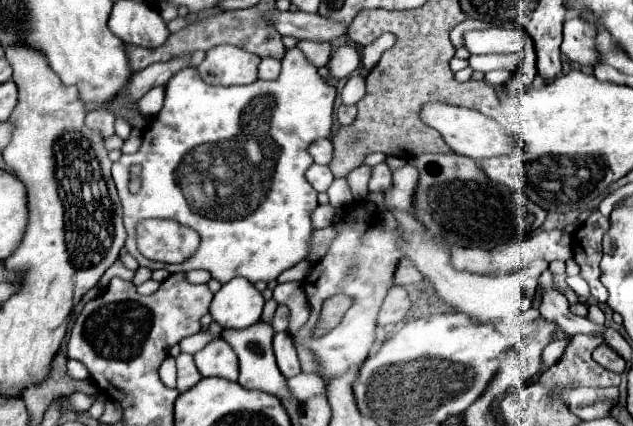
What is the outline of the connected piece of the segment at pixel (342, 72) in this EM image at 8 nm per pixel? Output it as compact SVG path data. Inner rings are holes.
M344 43L334 51L334 55L328 63L328 69L330 69L332 77L342 79L342 77L350 75L354 69L358 69L358 65L360 65L360 53L358 53L356 45Z

